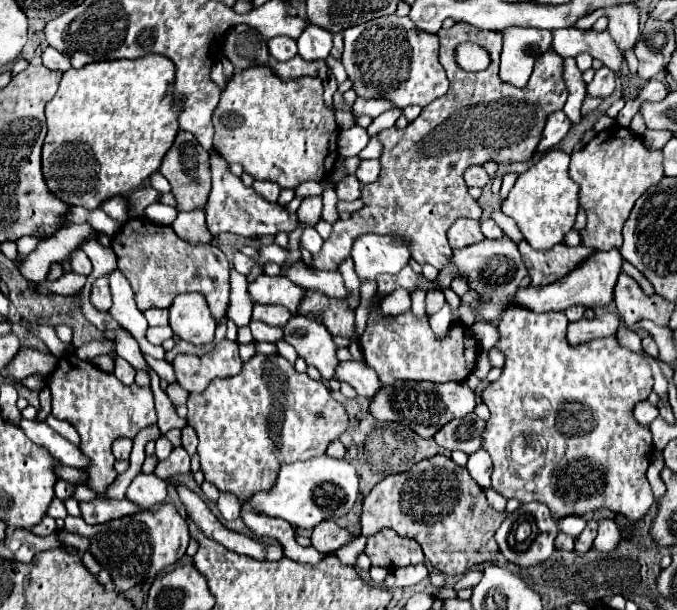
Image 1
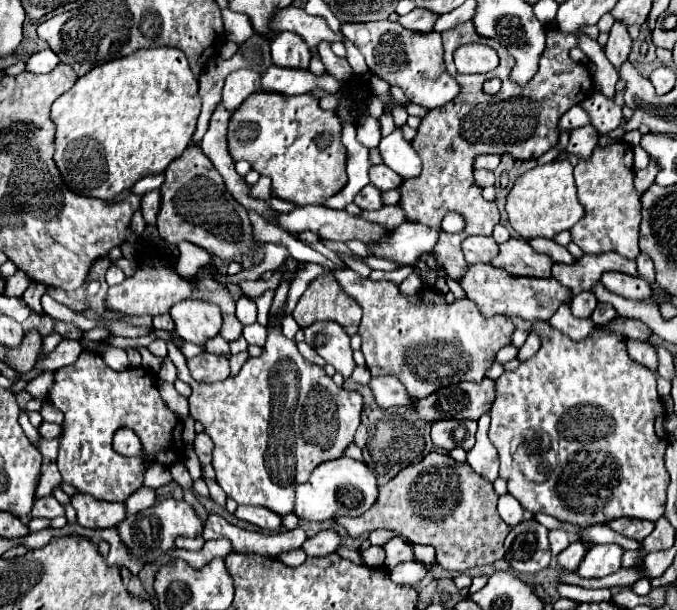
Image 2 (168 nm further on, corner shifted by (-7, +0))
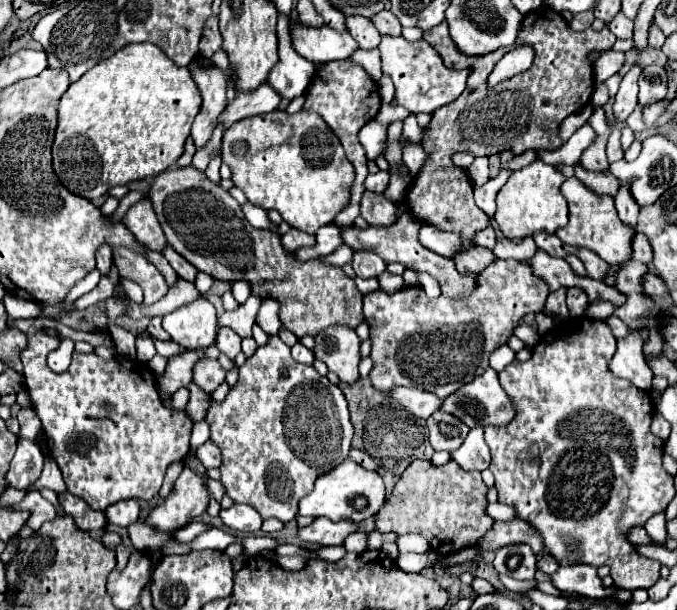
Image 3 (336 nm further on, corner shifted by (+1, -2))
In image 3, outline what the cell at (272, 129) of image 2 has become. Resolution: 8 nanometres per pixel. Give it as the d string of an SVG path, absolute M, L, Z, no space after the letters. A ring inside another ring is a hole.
M273 111L273 113L263 113L261 117L245 117L245 121L237 121L237 125L233 125L233 129L227 129L224 132L221 143L221 159L225 165L231 167L233 171L233 183L247 195L247 199L253 203L253 205L259 205L263 209L277 209L283 217L283 221L287 221L291 227L297 227L301 231L307 231L307 233L315 233L319 227L323 225L329 225L333 223L333 217L349 203L349 191L351 191L351 183L355 179L355 169L353 165L349 165L349 159L345 157L345 151L343 151L343 145L339 143L337 135L329 129L329 125L325 125L325 121L321 121L321 117L317 117L317 113L307 113L307 111L299 111L295 113L293 117L287 113L287 111Z

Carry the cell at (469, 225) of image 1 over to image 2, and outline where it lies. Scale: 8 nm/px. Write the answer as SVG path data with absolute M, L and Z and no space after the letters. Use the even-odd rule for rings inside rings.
M469 237L463 243L467 263L489 263L499 253L499 245L491 237Z

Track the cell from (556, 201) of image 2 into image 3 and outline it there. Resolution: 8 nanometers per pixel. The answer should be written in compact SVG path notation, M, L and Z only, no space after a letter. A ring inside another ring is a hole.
M535 161L529 167L513 171L509 181L497 193L497 211L493 215L503 235L507 239L523 239L533 233L555 233L565 227L569 221L569 211L567 201L559 191L563 181L563 173L543 161Z

